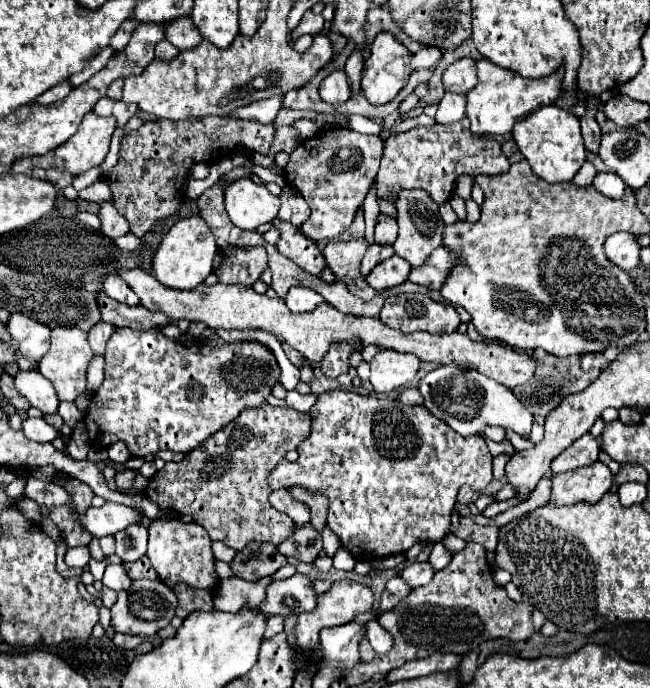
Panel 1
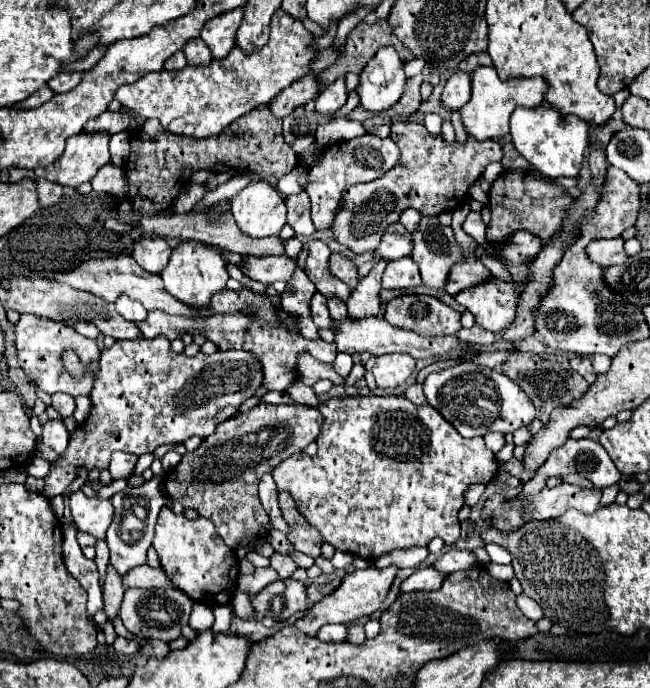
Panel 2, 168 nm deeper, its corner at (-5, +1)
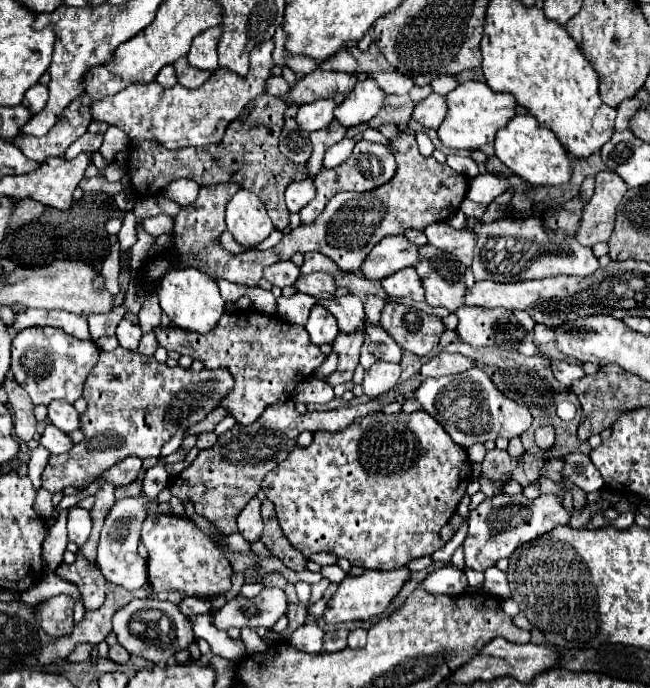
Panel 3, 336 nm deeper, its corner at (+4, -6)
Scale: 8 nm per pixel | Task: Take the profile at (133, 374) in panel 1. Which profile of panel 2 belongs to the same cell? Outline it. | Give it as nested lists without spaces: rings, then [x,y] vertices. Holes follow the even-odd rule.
[[[140,338],[140,340],[116,340],[112,348],[102,350],[100,358],[100,374],[96,376],[94,390],[90,394],[92,410],[90,416],[70,434],[70,444],[62,452],[62,456],[50,464],[50,472],[44,478],[46,488],[44,496],[54,498],[64,494],[68,484],[74,482],[78,476],[78,468],[90,470],[104,470],[110,464],[110,454],[116,450],[130,452],[142,456],[146,452],[154,452],[162,444],[178,444],[186,442],[190,436],[208,438],[214,434],[216,426],[226,418],[232,418],[240,404],[248,400],[256,388],[262,384],[262,364],[250,352],[216,352],[216,354],[202,354],[184,356],[170,350],[170,342],[166,338]]]

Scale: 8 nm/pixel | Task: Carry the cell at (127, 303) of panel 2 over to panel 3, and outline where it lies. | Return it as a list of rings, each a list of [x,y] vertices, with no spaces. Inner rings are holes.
[[[123,317],[117,325],[117,339],[119,339],[119,345],[129,349],[129,351],[135,351],[137,345],[139,345],[139,339],[141,339],[143,331],[137,323],[129,321],[127,317]]]

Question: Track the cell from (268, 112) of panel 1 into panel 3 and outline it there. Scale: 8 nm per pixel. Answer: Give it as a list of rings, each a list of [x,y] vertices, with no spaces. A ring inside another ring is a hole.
[[[317,69],[301,79],[297,79],[295,87],[289,89],[285,95],[287,105],[305,105],[323,97],[333,97],[337,93],[349,95],[357,77],[351,73],[337,73],[337,71],[323,71]]]

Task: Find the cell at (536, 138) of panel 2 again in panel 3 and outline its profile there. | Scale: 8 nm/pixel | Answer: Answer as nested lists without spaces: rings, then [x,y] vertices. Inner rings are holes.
[[[515,115],[495,137],[495,155],[519,177],[533,185],[563,185],[571,179],[567,149],[549,129],[541,127],[533,115]]]

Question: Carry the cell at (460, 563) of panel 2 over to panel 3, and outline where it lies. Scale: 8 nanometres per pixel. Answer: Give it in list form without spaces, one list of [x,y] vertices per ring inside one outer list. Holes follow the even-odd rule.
[[[501,493],[497,497],[485,499],[469,517],[469,533],[465,537],[465,569],[485,571],[487,567],[495,565],[497,559],[509,557],[513,549],[519,545],[549,533],[557,525],[567,525],[571,513],[563,507],[563,501],[557,495],[539,495],[537,499],[529,499],[523,493],[509,495]]]

